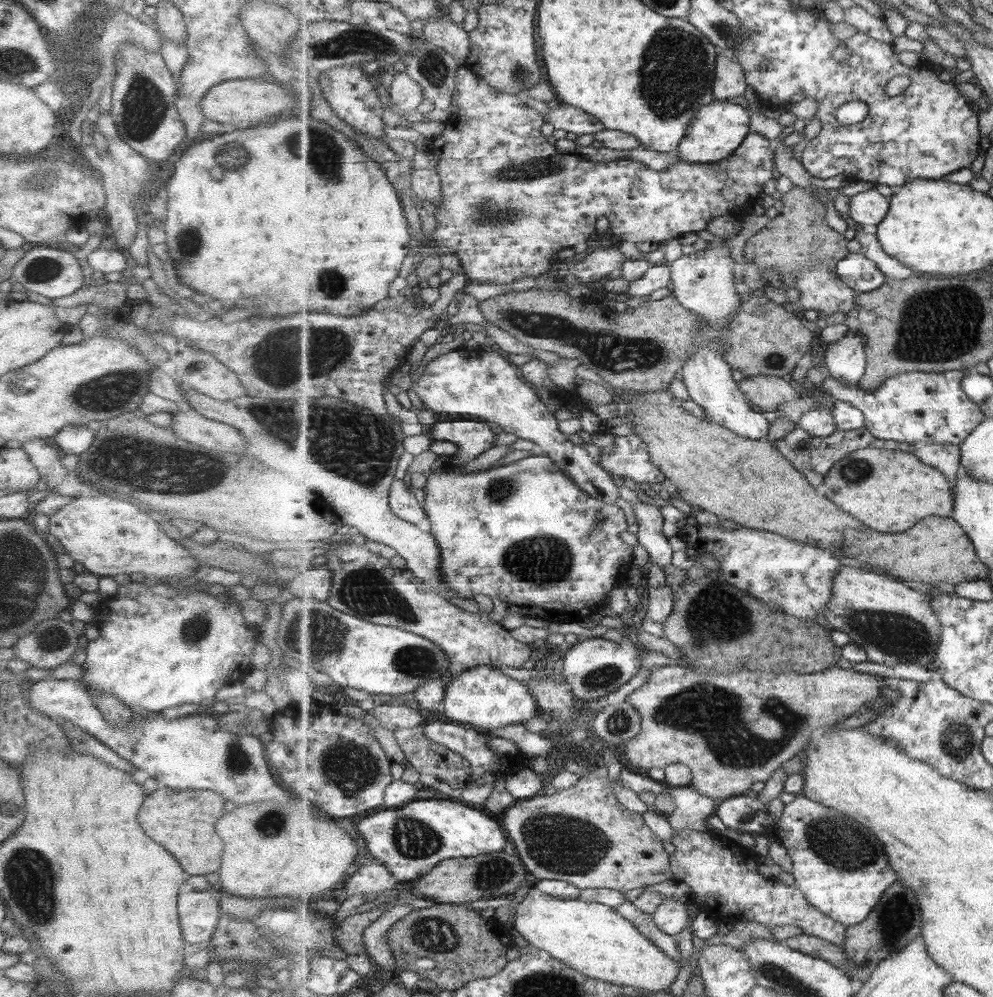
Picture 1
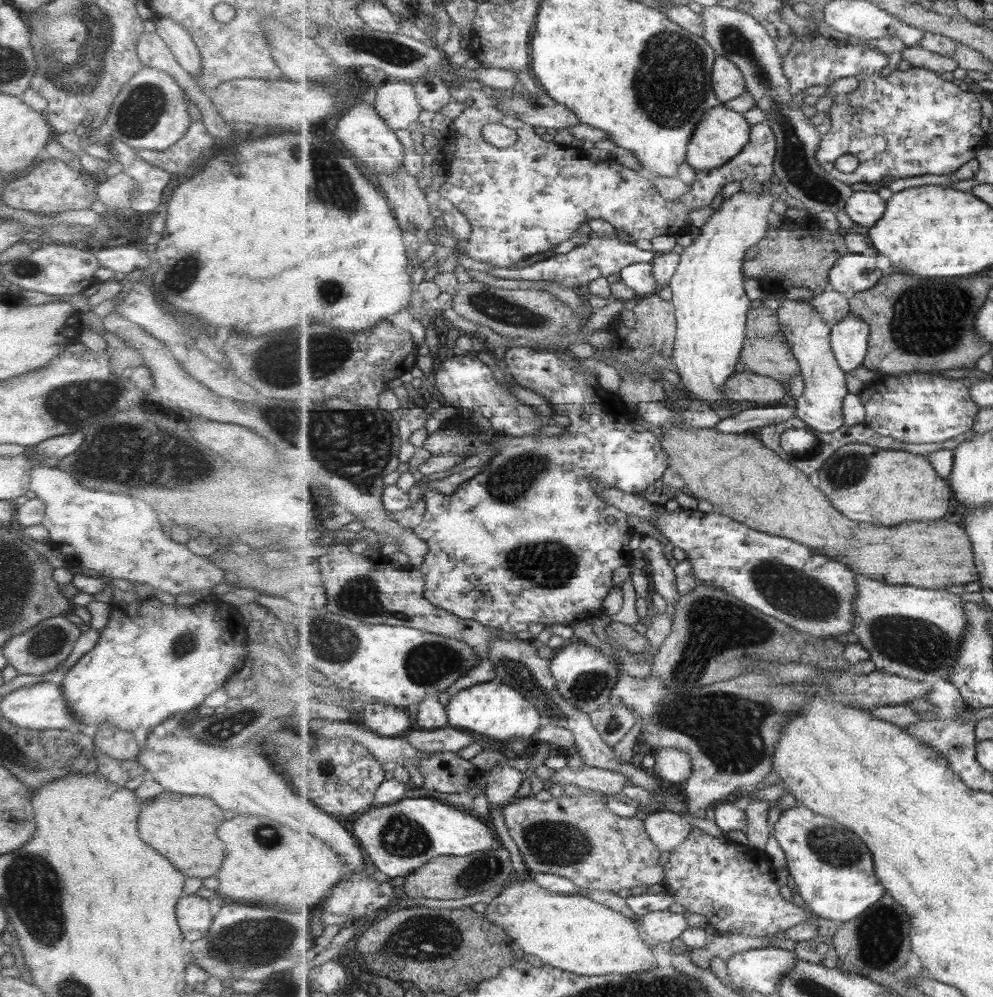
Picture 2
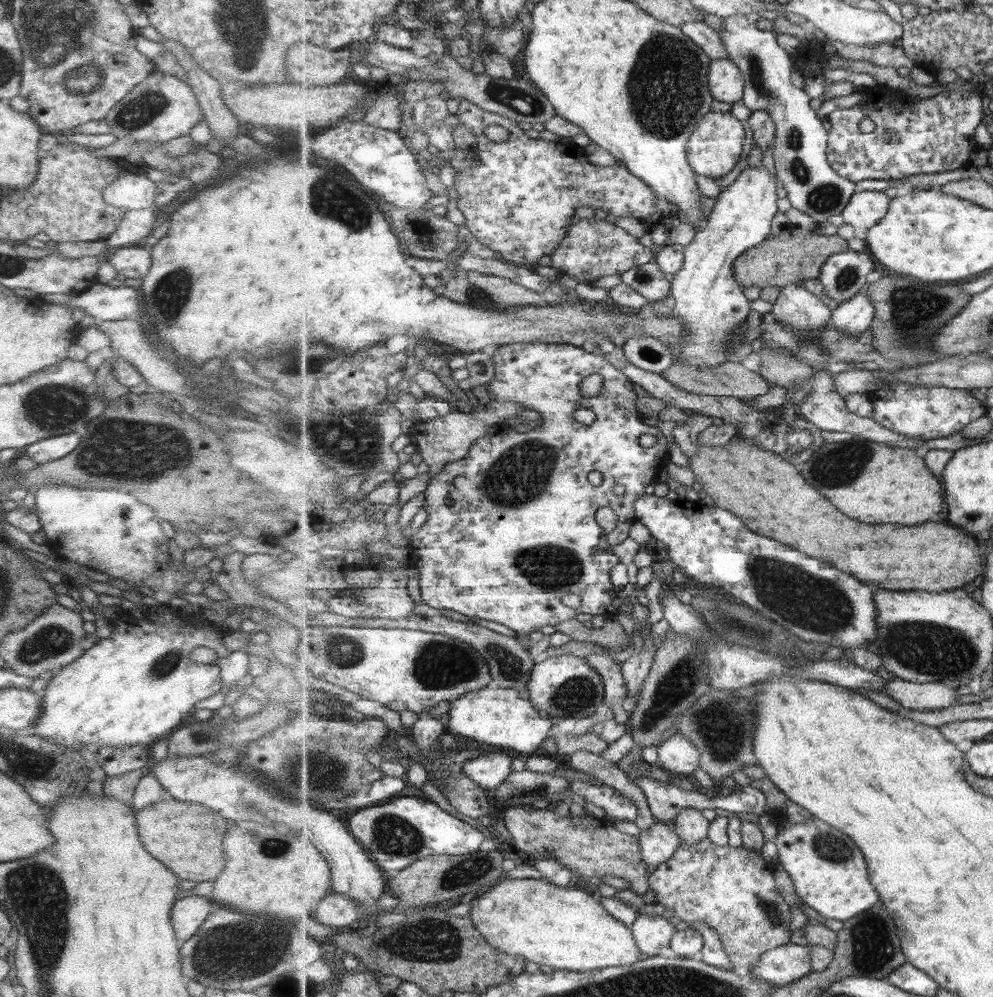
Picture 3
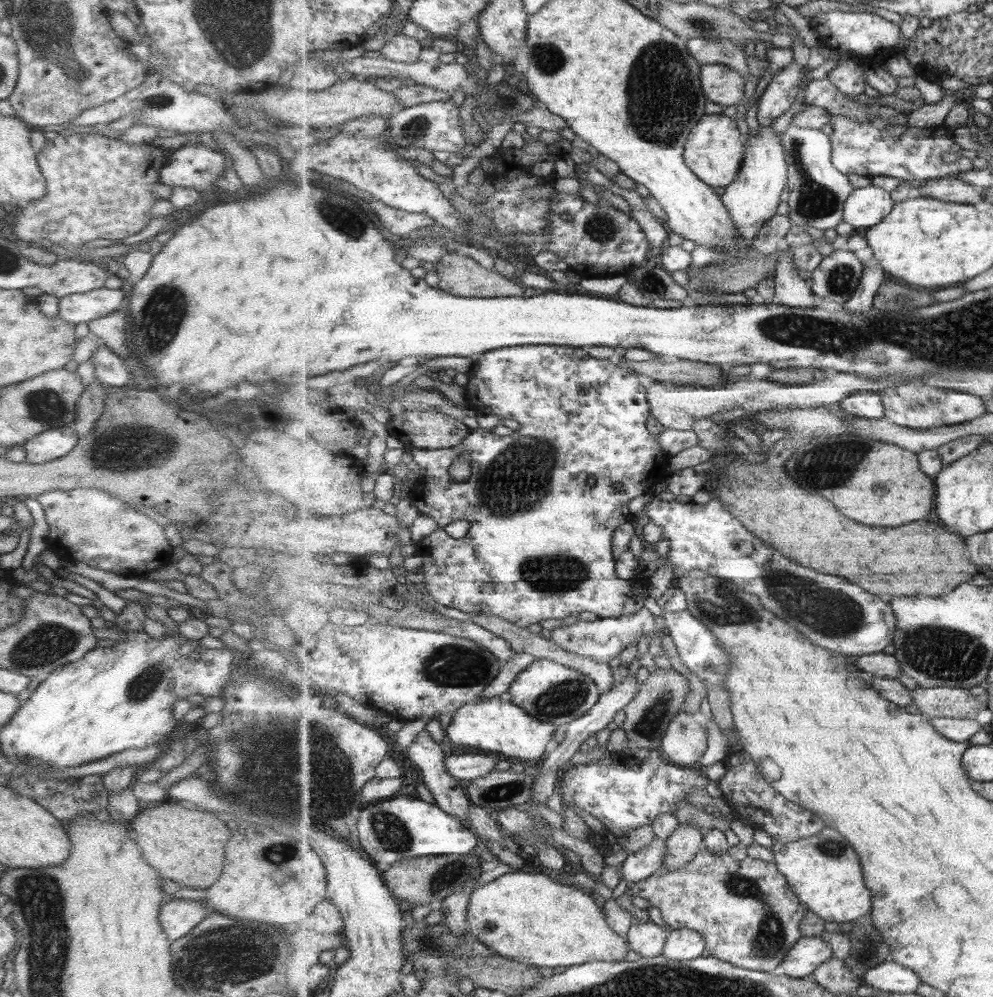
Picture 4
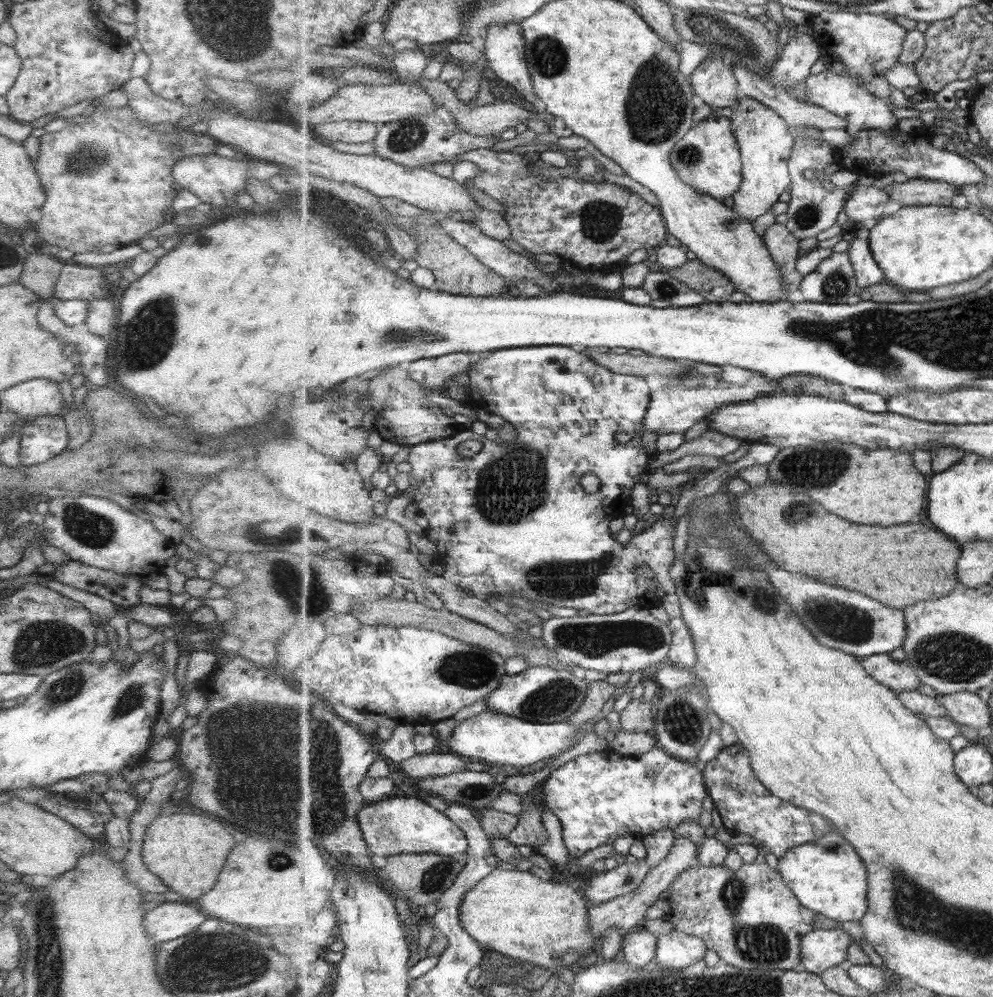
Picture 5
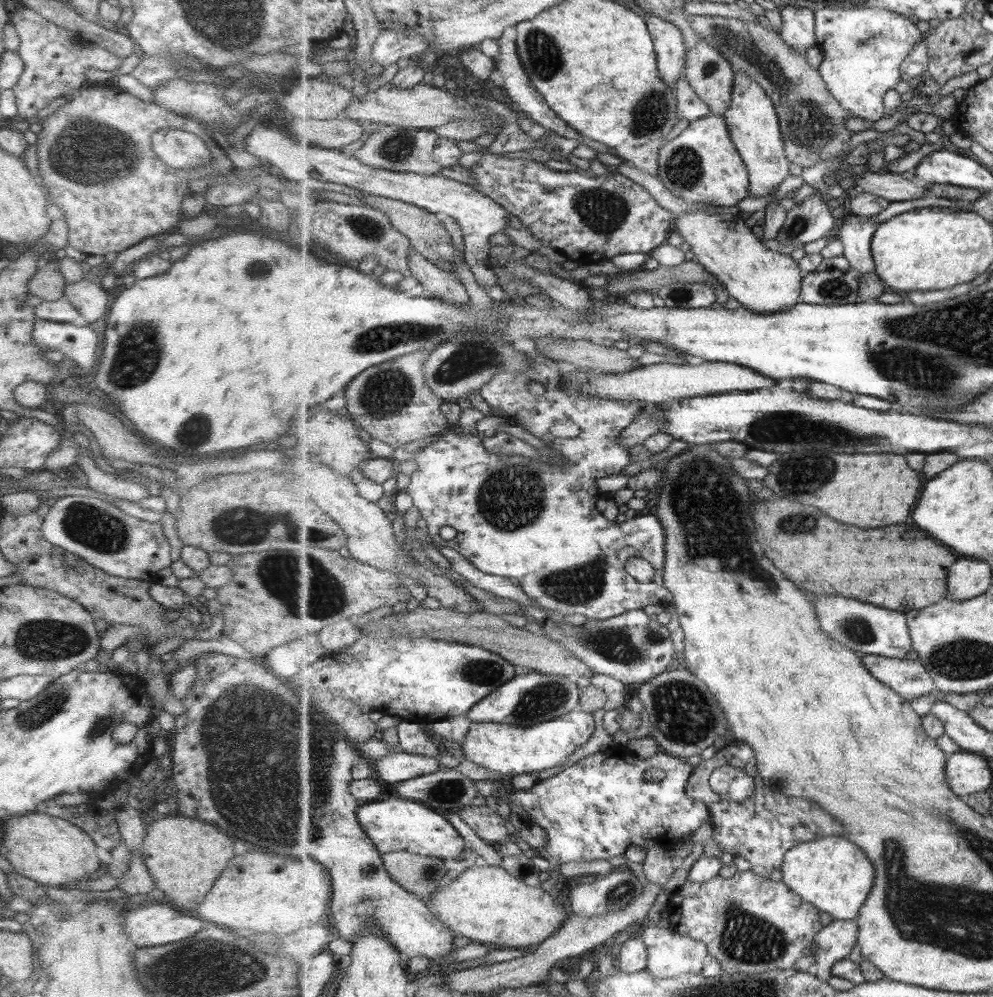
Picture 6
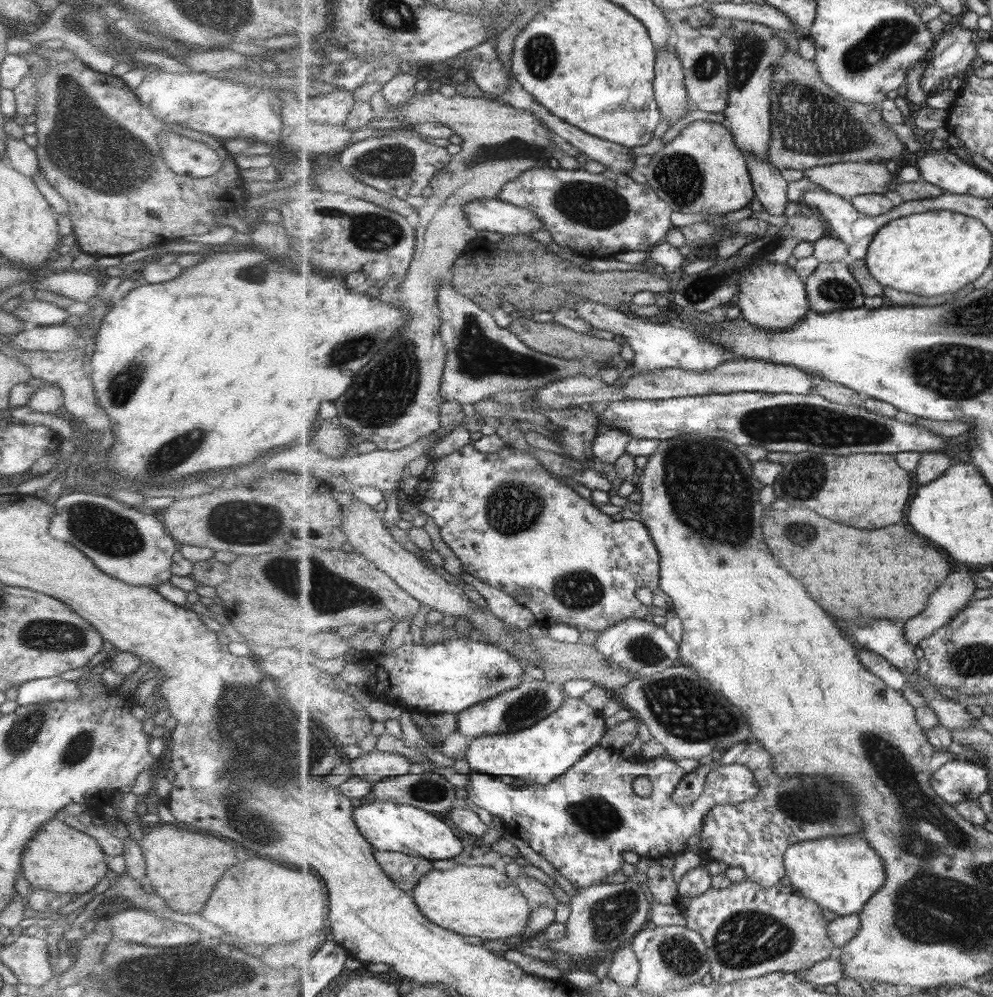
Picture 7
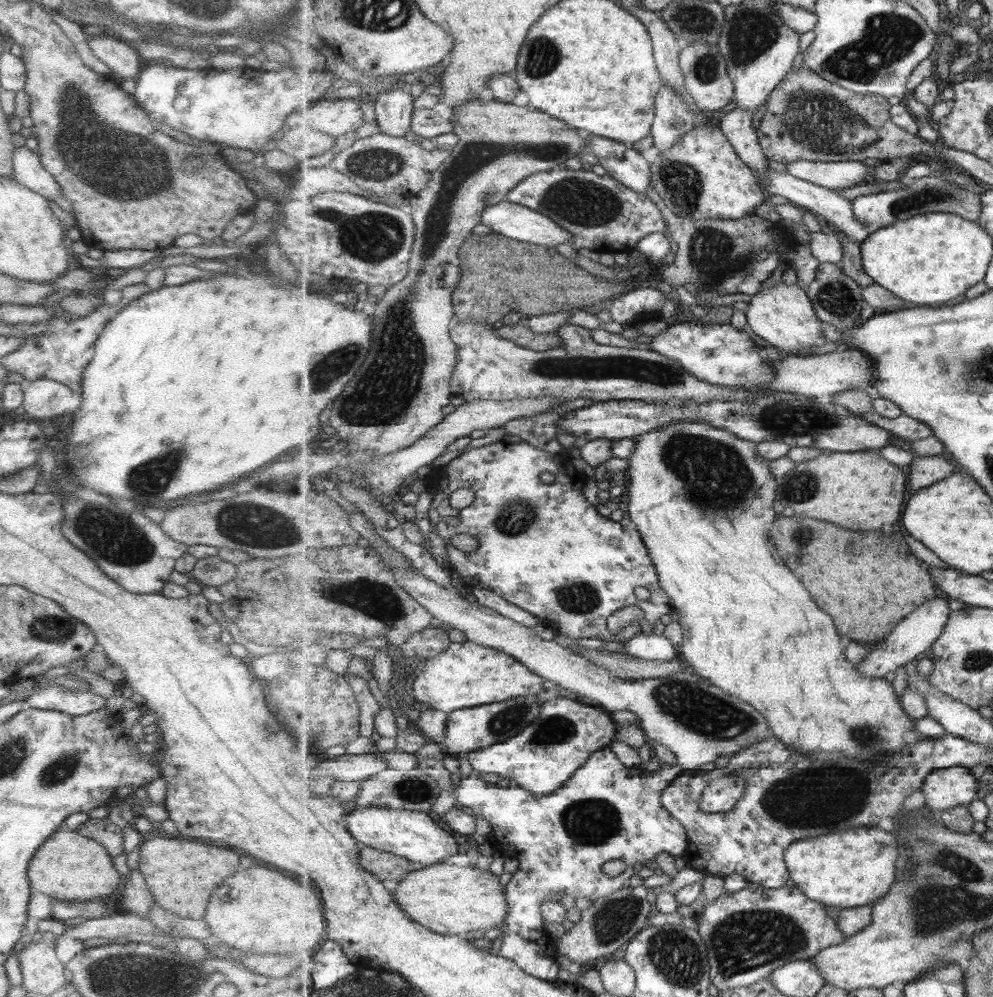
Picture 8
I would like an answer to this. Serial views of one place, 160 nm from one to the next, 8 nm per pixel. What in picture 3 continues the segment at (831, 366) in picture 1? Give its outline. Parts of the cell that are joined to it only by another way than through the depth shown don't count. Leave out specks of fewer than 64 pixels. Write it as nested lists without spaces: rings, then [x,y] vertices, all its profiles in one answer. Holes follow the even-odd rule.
[[[868,286],[849,301],[832,312],[832,323],[846,335],[860,335],[867,332],[875,322],[875,306],[871,302]]]

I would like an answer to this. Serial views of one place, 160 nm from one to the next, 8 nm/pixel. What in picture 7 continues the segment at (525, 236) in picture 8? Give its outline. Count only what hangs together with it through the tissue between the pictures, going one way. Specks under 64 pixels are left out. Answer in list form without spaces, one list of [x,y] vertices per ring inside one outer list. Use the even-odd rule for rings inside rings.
[[[481,198],[464,206],[473,226],[503,235],[529,235],[538,228],[544,228],[544,220],[528,208],[521,208],[499,198]]]

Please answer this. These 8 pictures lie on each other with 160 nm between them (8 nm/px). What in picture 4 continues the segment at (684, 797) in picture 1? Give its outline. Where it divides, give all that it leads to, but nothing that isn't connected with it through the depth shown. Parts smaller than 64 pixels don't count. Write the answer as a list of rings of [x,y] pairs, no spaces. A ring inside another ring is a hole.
[[[656,838],[638,852],[623,857],[621,875],[627,885],[647,880],[664,868],[665,856],[669,852],[666,842]]]

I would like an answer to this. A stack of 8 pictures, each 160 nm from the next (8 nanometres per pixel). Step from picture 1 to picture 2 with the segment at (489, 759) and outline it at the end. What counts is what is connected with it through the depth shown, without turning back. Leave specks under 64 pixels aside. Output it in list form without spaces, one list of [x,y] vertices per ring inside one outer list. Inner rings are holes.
[[[449,726],[437,730],[409,729],[405,733],[408,742],[418,750],[427,753],[455,752],[475,743],[471,734],[455,730]]]

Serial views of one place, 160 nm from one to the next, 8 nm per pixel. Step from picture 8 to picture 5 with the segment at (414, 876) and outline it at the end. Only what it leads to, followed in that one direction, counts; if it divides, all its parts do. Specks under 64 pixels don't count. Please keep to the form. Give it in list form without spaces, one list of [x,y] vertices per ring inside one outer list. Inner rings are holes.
[[[500,867],[473,887],[461,902],[460,919],[463,928],[485,948],[525,963],[554,969],[557,966],[571,966],[586,957],[601,944],[601,938],[590,932],[589,909],[591,902],[574,884],[563,885],[545,881],[531,872],[519,872]]]

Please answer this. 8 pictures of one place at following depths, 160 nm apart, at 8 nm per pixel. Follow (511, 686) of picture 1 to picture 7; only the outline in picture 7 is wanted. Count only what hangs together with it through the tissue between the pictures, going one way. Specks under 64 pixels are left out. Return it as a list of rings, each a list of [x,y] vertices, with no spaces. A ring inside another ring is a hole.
[[[569,697],[553,715],[529,729],[507,735],[485,735],[475,739],[469,743],[469,749],[464,758],[469,763],[472,772],[495,775],[496,777],[507,775],[518,779],[519,783],[528,785],[547,785],[575,767],[583,757],[601,743],[607,732],[606,718],[600,711],[587,704],[582,697]]]

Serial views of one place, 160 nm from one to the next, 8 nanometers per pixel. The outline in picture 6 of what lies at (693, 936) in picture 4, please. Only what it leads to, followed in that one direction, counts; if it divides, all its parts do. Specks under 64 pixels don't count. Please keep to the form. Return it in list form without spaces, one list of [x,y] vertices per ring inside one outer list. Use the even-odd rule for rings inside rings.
[[[661,892],[657,896],[657,900],[653,902],[653,906],[651,906],[651,910],[647,914],[645,928],[640,936],[645,942],[645,946],[647,946],[646,970],[657,978],[673,978],[686,973],[700,973],[703,970],[703,966],[705,966],[705,958],[710,955],[708,944],[705,941],[681,934],[672,926],[667,928],[658,926],[658,921],[661,920],[661,917],[657,913],[672,899],[674,897],[666,892]]]

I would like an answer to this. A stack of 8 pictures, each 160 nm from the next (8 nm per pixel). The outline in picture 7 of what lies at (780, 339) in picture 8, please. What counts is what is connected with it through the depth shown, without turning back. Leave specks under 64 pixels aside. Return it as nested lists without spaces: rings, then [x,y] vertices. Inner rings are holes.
[[[763,259],[749,261],[739,273],[739,284],[740,291],[734,303],[740,309],[740,318],[769,332],[793,328],[812,311],[805,280],[786,264]]]

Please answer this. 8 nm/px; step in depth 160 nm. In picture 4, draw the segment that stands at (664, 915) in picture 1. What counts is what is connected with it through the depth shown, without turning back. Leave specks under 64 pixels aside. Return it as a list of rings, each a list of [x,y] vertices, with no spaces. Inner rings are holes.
[[[650,920],[647,923],[635,921],[627,936],[630,950],[645,958],[661,956],[668,934],[669,928],[666,925],[659,926]]]

